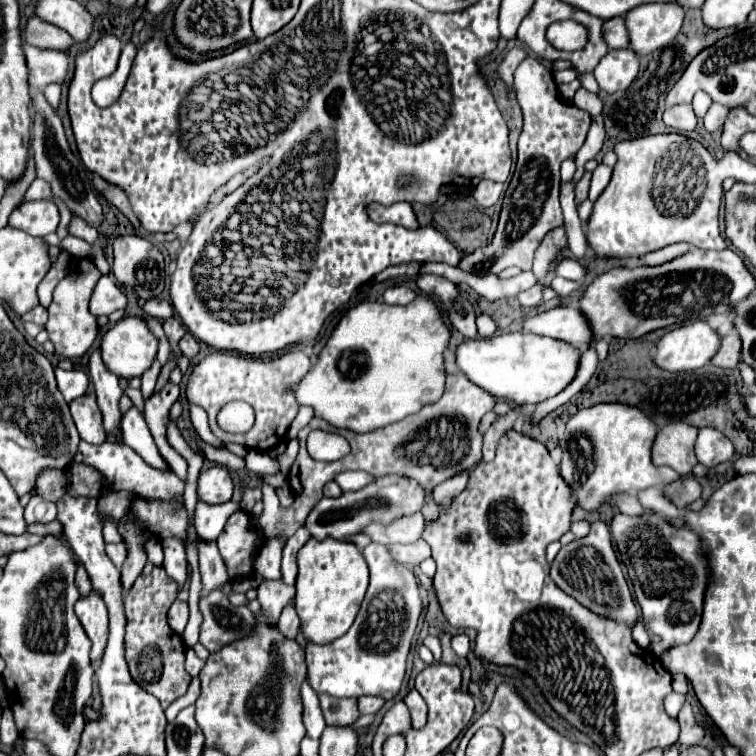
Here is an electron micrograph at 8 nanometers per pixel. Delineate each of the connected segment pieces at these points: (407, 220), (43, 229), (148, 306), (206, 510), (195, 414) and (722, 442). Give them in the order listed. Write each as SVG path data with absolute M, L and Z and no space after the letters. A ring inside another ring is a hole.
M372 203L368 207L368 215L376 223L394 223L394 225L402 225L406 229L418 229L420 227L410 203L394 203L390 207L382 207L378 203Z
M46 199L40 201L26 201L14 209L10 215L10 227L16 227L20 231L26 231L34 237L50 235L58 229L60 213L56 203L50 203Z
M154 297L146 301L142 308L144 313L148 316L156 317L162 321L169 319L174 315L172 305L167 300L159 297Z
M198 501L196 505L196 515L194 515L194 525L198 531L198 537L202 541L216 541L218 535L222 533L228 517L236 513L240 507L236 501L226 501L224 505L206 505Z
M190 403L190 419L192 419L192 425L194 425L196 433L198 433L204 441L208 441L208 443L212 443L212 445L216 445L216 447L222 447L222 441L218 441L218 439L212 435L212 431L208 429L208 415L206 415L206 411L204 411L200 405L192 405L192 403Z
M704 427L698 433L694 451L696 451L696 457L698 457L700 465L716 467L716 465L732 459L734 445L724 433L720 433L720 431L712 429L712 427Z

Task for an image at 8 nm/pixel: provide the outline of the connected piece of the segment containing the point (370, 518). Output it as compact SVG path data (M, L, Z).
M384 475L376 477L370 485L360 491L342 493L340 497L322 497L318 505L312 509L312 515L306 519L306 527L316 539L334 537L334 539L348 539L352 535L362 533L370 523L384 523L390 525L400 517L410 517L424 507L426 491L408 477L400 475Z

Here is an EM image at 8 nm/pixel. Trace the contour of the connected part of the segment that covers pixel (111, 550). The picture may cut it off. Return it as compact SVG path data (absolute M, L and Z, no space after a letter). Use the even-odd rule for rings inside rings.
M106 543L106 555L120 569L122 563L124 563L124 559L126 559L126 547L122 543Z

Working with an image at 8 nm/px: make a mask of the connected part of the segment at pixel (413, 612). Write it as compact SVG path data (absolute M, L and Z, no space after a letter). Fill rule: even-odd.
M370 543L364 549L364 559L370 567L370 585L356 621L346 635L328 645L306 641L308 681L316 693L330 693L334 697L378 695L394 699L406 675L406 659L422 613L422 597L416 575L394 561L386 545Z

